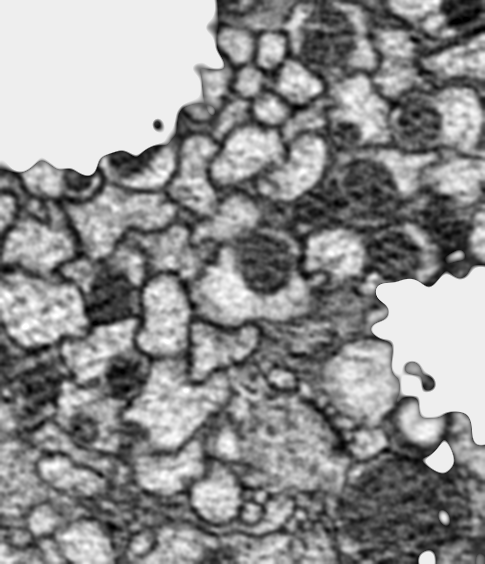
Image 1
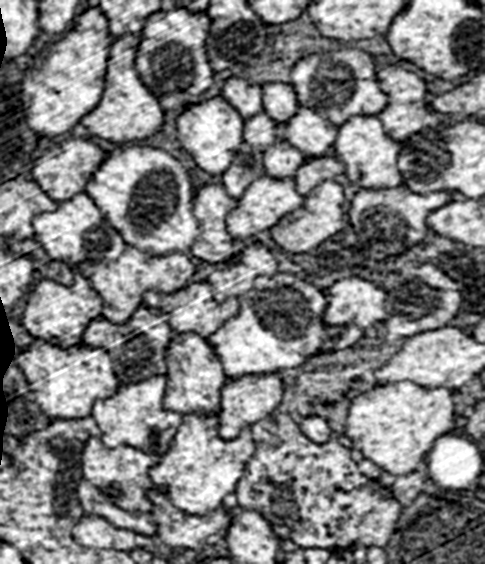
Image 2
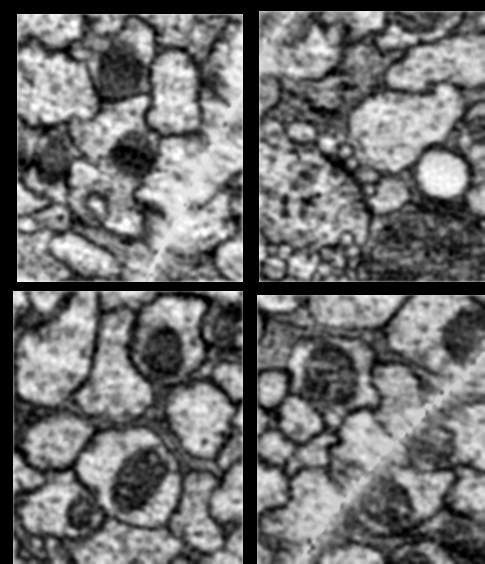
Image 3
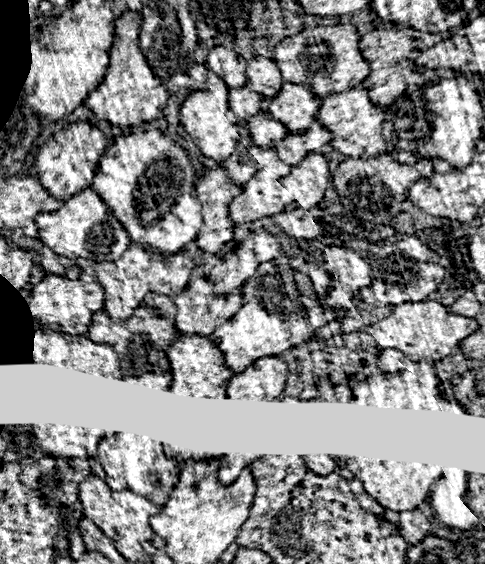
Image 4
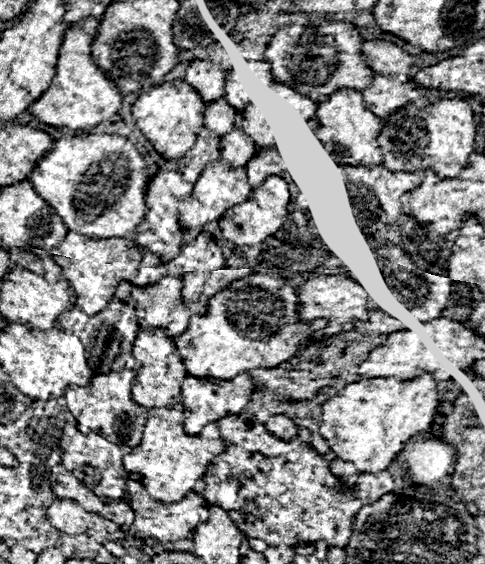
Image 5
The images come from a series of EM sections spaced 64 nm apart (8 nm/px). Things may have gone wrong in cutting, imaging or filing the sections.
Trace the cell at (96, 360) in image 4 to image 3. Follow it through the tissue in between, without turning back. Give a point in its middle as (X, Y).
(45, 89)

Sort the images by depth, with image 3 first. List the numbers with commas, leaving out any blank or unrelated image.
3, 1, 5, 2, 4

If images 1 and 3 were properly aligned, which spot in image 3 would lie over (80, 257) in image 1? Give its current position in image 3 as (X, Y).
(87, 36)

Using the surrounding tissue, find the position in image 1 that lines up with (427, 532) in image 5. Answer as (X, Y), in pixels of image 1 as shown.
(419, 492)

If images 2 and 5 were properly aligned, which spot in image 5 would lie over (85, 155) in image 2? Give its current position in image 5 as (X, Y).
(29, 142)

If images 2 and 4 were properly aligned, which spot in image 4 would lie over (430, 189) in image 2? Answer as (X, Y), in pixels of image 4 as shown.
(418, 157)

